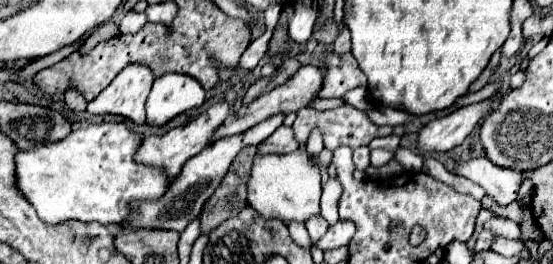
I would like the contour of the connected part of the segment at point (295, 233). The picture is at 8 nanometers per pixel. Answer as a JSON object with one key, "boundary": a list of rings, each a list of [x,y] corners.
{"boundary":[[[289,222],[289,232],[293,236],[293,240],[301,246],[301,248],[311,248],[311,240],[309,240],[309,234],[307,234],[307,228],[305,224],[297,224],[297,222]]]}

